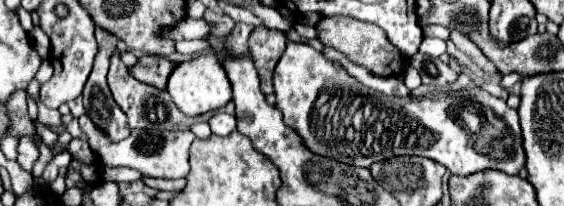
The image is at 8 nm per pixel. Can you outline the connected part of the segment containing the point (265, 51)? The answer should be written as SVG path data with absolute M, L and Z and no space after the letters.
M257 26L249 36L249 48L261 80L261 90L265 94L273 94L273 68L281 58L281 52L285 52L285 34Z

